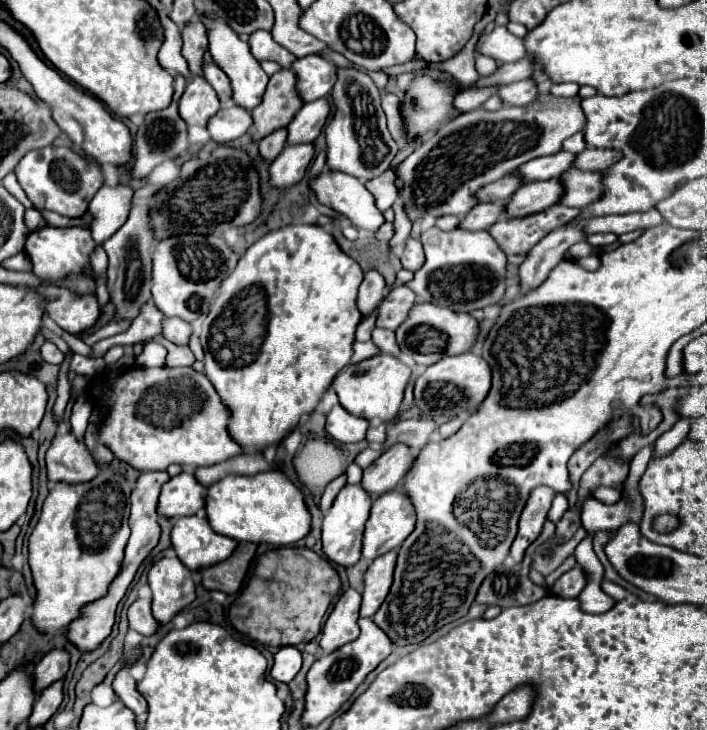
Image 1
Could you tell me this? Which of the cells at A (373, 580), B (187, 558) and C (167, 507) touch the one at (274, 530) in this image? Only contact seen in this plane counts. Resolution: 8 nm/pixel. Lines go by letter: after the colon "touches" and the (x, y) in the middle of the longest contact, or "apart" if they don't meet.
A: apart
B: touches (215, 531)
C: touches (204, 499)

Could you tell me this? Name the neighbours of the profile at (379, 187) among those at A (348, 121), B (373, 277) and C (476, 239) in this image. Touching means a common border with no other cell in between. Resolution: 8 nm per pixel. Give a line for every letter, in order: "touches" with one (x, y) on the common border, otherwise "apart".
A: touches (377, 176)
B: apart
C: apart

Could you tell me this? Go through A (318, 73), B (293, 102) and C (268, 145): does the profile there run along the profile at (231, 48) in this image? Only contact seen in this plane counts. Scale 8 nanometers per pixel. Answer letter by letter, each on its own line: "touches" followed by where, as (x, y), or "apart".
A: apart
B: touches (262, 96)
C: apart

